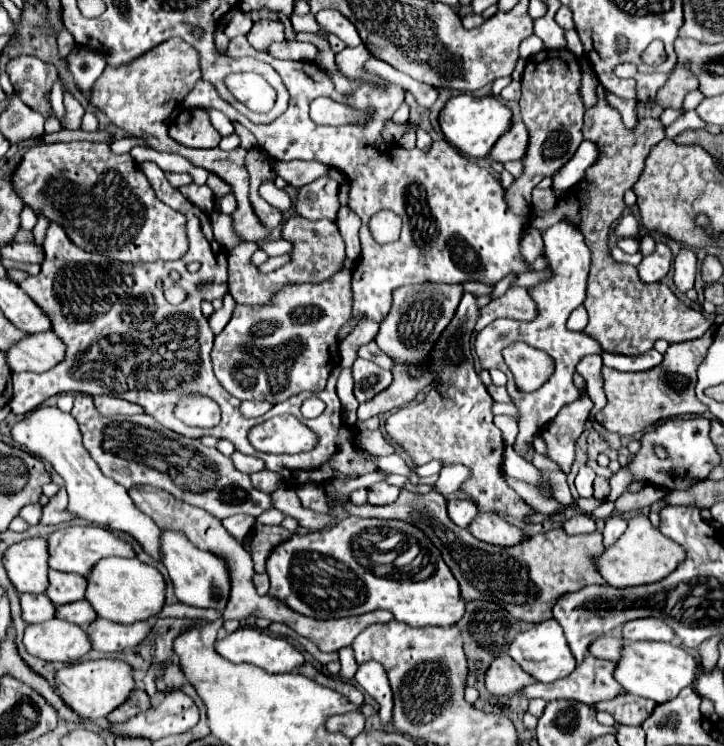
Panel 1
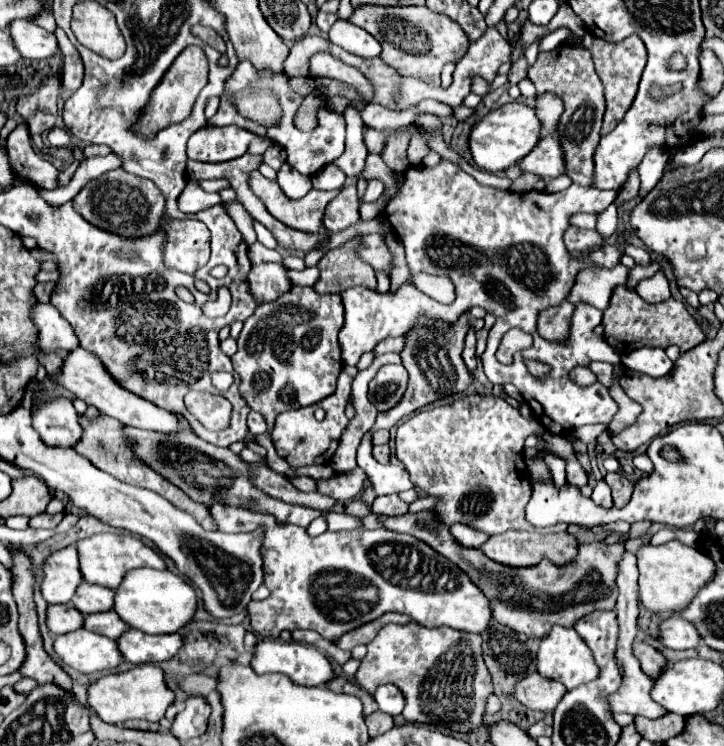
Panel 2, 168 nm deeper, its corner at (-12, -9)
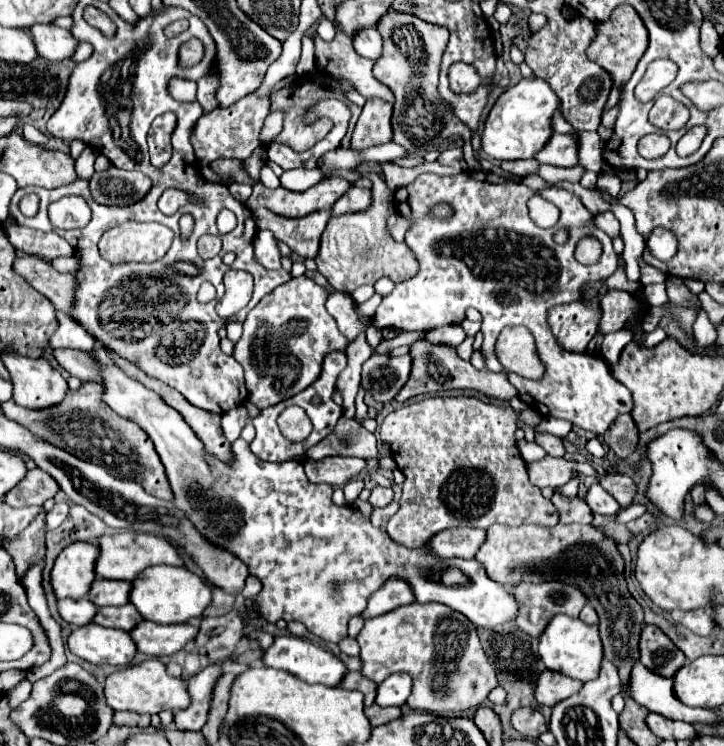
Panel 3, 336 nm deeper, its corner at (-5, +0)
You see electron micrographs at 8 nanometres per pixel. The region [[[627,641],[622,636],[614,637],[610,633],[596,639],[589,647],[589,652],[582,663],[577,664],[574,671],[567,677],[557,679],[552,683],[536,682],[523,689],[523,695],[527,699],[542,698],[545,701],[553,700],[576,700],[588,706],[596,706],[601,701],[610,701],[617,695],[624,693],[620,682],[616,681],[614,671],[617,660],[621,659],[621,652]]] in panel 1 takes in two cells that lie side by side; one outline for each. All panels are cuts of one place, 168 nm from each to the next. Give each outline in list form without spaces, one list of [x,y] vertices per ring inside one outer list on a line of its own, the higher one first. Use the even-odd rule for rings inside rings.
[[[610,633],[596,639],[589,647],[591,655],[599,659],[617,662],[621,659],[621,652],[627,641],[622,636],[614,637]]]
[[[588,652],[582,663],[577,664],[574,671],[567,677],[557,679],[552,683],[533,683],[525,687],[522,693],[527,699],[542,698],[547,702],[553,700],[576,700],[576,702],[585,703],[588,706],[596,706],[601,701],[610,701],[625,692],[624,688],[620,686],[620,682],[616,681],[614,677],[616,664],[617,662],[614,661],[596,658],[595,655],[591,655]]]

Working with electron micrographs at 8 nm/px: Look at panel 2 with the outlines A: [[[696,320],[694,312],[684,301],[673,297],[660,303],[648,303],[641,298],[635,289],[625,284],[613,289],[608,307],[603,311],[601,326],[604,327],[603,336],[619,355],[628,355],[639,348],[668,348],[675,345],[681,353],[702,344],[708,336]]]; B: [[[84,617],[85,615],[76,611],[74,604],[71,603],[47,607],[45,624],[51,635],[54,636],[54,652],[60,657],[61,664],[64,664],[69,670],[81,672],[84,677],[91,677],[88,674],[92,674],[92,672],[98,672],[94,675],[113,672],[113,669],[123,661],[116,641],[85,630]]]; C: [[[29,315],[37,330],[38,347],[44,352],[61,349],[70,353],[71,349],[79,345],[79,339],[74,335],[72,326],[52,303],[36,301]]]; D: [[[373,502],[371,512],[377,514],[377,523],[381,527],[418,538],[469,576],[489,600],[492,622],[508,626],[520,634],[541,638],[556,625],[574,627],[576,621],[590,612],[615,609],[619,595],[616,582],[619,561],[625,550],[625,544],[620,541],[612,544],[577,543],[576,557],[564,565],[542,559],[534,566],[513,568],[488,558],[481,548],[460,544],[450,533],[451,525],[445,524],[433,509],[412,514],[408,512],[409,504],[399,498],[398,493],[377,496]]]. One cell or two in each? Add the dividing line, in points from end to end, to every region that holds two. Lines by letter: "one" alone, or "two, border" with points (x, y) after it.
A: one
B: two, border (83, 627), (68, 631), (54, 636)
C: one
D: two, border (408, 512), (399, 515), (377, 515)

